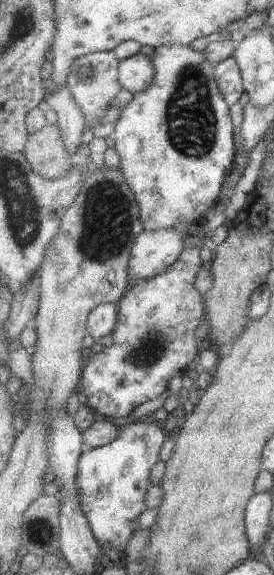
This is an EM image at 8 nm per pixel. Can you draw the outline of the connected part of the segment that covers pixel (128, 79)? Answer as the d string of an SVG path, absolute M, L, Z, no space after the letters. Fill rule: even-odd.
M137 53L125 60L120 60L121 85L134 94L149 89L156 76L155 61L150 56Z

